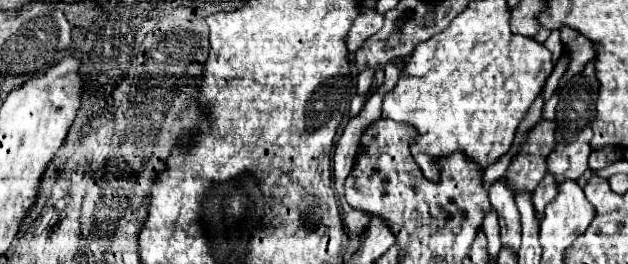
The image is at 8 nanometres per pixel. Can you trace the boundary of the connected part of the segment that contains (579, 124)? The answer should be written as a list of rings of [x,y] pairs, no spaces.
[[[595,60],[587,62],[583,72],[569,78],[569,82],[559,90],[559,104],[557,104],[557,146],[547,158],[549,172],[557,178],[557,182],[565,180],[579,180],[587,172],[587,158],[591,154],[591,122],[595,120],[595,100],[597,100],[599,82],[595,78]]]

